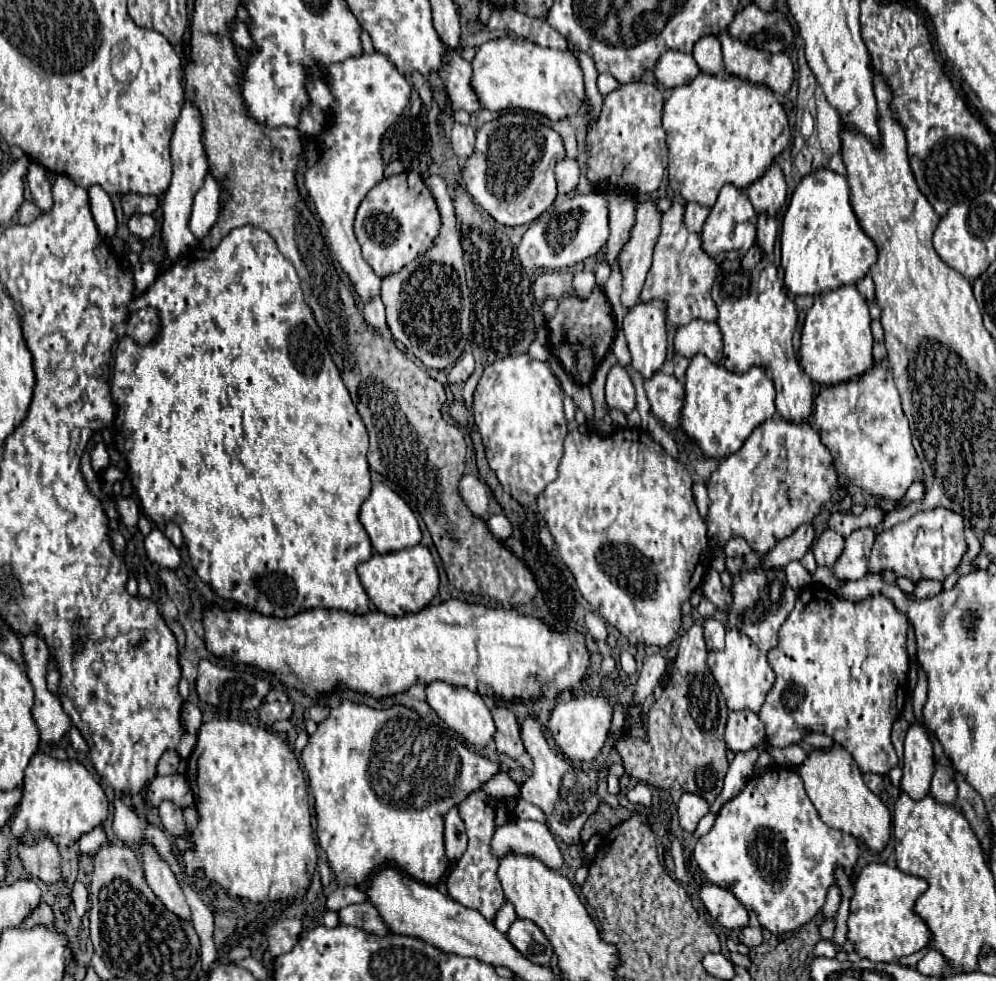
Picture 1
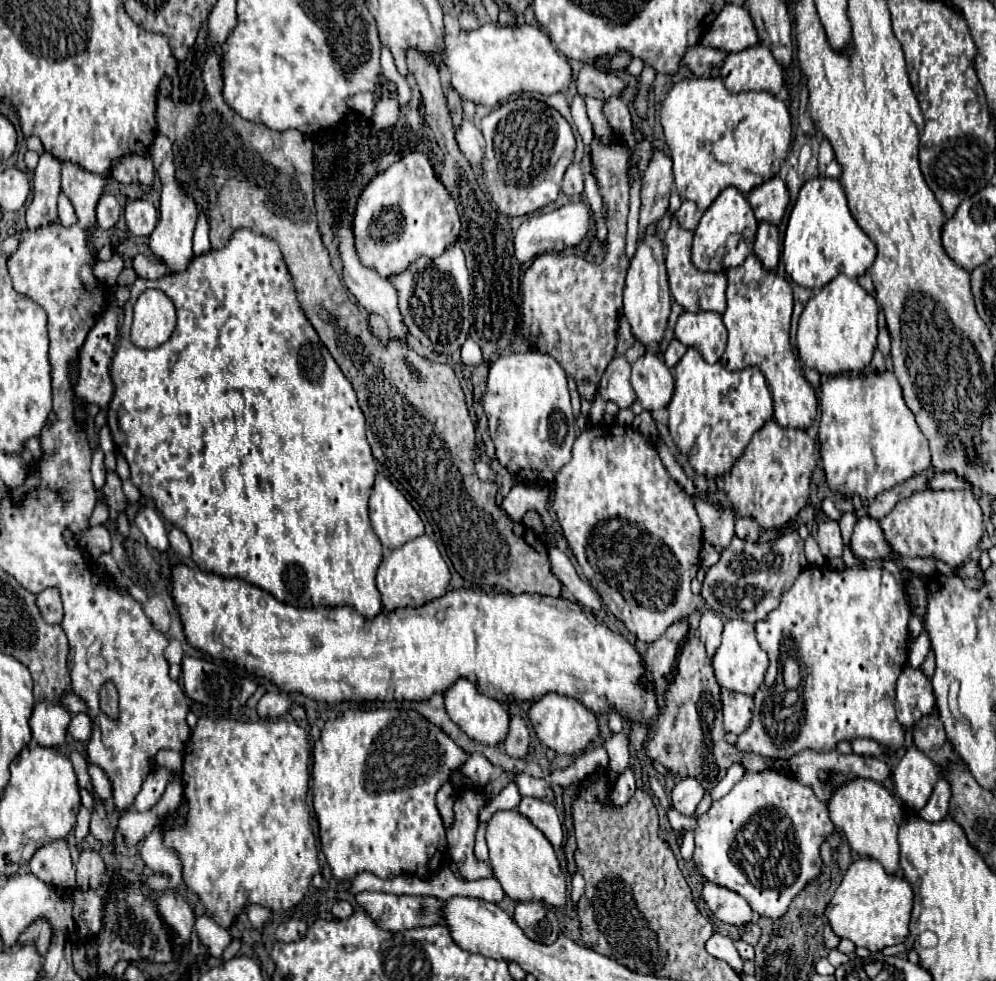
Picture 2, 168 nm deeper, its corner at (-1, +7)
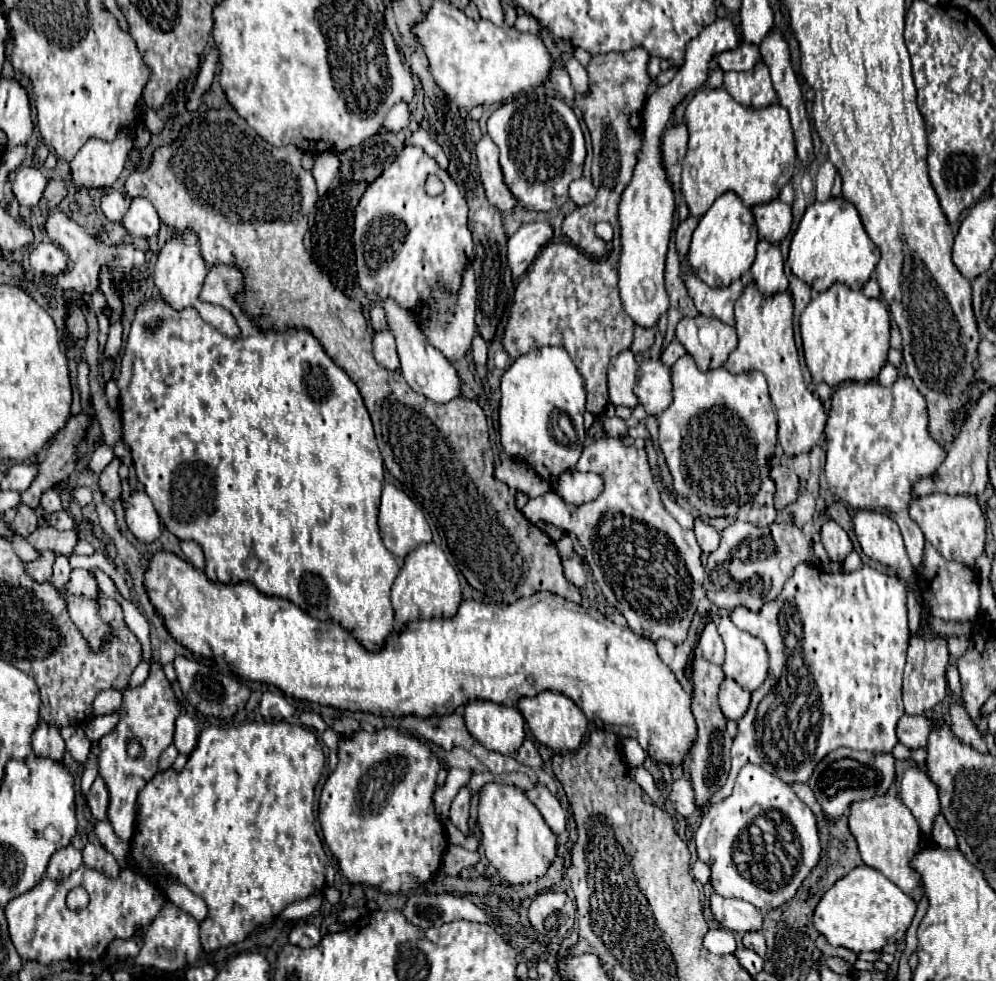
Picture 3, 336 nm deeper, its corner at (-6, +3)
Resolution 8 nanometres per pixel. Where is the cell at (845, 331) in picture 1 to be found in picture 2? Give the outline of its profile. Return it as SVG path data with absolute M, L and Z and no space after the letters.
M838 274L804 306L796 338L800 360L826 376L840 372L862 372L870 364L872 352L876 348L876 316L878 304L866 290L860 288L858 280Z

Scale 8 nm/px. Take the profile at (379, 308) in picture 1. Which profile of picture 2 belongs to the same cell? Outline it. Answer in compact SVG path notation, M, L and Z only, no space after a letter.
M370 314L370 328L374 332L374 336L378 336L382 342L388 342L388 324L384 324L384 318L382 316L376 316L376 314Z

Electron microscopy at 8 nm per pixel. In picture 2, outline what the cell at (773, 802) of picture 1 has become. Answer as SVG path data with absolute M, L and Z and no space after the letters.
M778 770L746 772L744 778L720 800L712 802L710 810L702 814L696 824L696 850L694 864L698 872L718 886L740 894L754 912L778 920L788 912L792 900L820 876L822 858L820 846L830 840L834 824L828 818L828 808L816 798L810 786L800 784L794 776Z

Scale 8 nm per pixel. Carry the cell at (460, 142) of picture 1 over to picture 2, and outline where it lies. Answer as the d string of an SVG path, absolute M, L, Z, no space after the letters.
M464 118L462 124L456 128L456 142L458 142L460 152L472 164L474 172L480 174L480 160L484 156L484 136L482 136L482 132L470 120Z

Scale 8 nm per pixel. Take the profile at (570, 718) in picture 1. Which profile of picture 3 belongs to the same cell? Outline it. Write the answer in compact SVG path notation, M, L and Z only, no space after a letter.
M539 692L537 696L525 696L517 702L517 708L521 710L523 718L527 720L533 736L553 748L553 750L563 750L563 752L573 752L579 748L585 732L587 732L587 718L581 712L581 708L577 704L573 704L573 700L569 700L567 696L563 696L561 692Z

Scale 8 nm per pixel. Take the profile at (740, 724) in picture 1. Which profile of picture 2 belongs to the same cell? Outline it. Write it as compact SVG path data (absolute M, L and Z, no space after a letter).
M722 690L722 710L724 710L724 728L726 732L746 732L748 724L752 724L752 708L754 702L746 694Z

